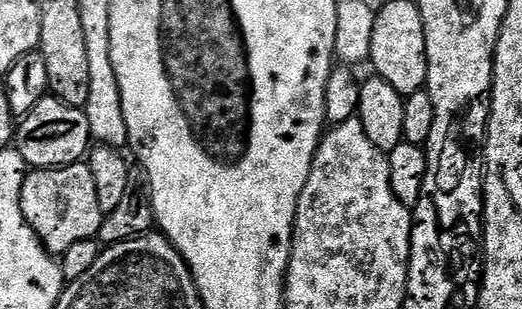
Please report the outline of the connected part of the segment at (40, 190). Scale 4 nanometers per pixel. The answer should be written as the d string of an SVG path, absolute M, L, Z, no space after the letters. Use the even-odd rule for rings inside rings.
M83 161L57 170L33 169L22 184L22 212L45 250L53 256L64 255L66 248L78 244L78 240L96 238L105 220L100 213L94 176Z

